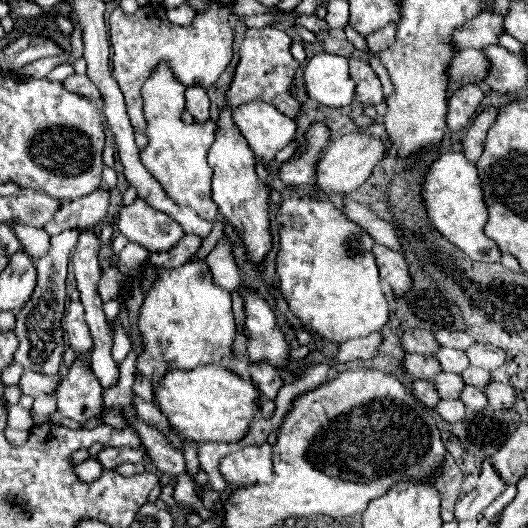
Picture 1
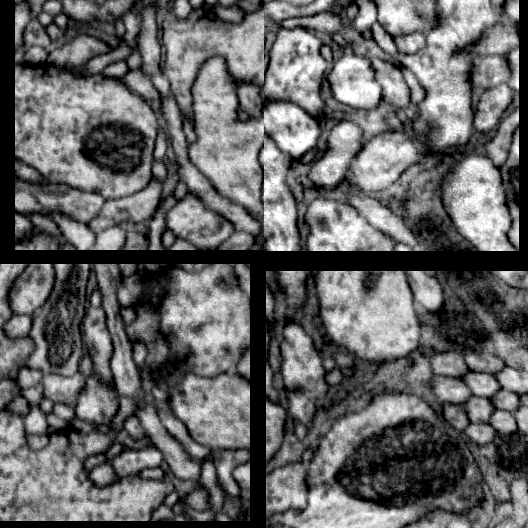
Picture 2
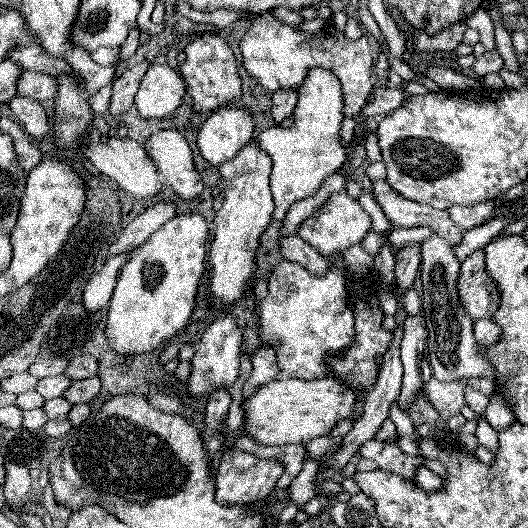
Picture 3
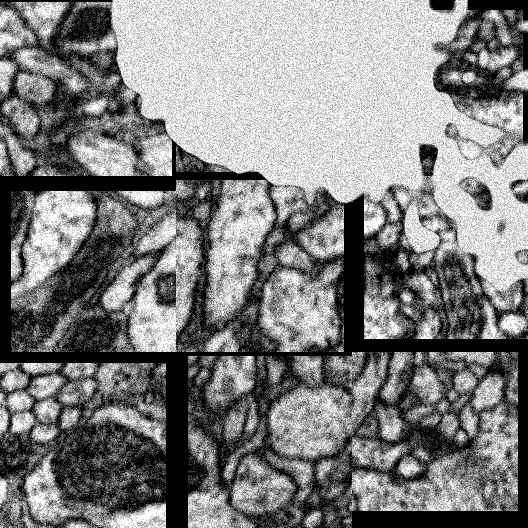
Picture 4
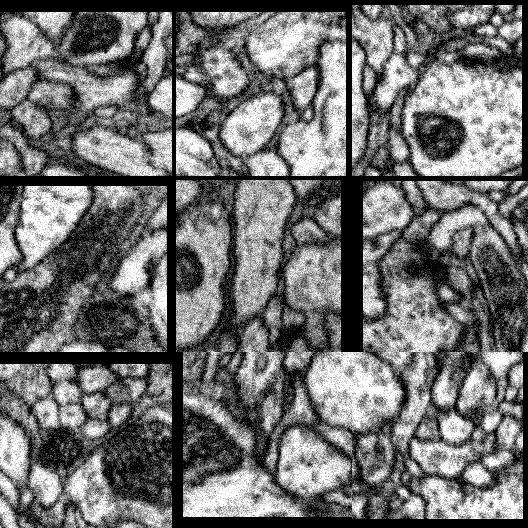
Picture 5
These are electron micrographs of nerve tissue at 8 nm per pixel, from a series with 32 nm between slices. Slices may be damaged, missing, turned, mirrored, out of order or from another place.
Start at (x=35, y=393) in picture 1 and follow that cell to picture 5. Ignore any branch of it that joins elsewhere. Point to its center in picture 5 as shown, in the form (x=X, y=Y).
(x=480, y=388)

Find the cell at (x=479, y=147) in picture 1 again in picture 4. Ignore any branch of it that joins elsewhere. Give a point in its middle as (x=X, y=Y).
(x=23, y=161)

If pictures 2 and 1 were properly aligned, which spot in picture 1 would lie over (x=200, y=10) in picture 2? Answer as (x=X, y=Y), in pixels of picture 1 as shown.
(x=146, y=11)

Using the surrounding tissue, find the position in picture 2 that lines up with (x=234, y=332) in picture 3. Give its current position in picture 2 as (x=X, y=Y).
(x=287, y=343)

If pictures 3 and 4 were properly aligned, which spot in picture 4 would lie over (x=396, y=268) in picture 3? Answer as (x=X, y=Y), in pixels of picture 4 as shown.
(x=409, y=259)

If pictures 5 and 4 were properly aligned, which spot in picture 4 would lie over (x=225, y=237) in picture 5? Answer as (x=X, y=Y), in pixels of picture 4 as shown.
(x=195, y=252)

